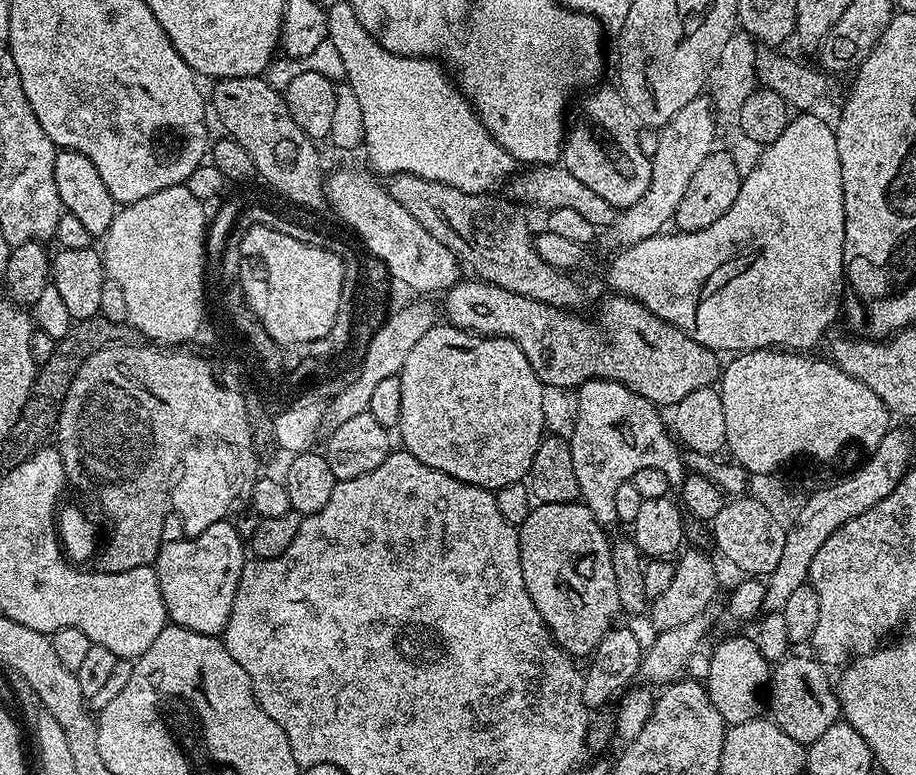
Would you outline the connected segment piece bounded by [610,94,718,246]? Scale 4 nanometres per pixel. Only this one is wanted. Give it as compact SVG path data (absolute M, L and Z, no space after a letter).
M707 95L695 96L674 118L659 129L656 136L656 149L652 155L652 173L650 186L634 206L623 209L610 229L612 240L616 246L637 244L651 236L658 236L675 221L678 206L682 206L682 198L686 198L686 190L690 190L690 178L698 171L698 166L706 162L706 158L714 151L712 144L716 140L718 125L713 102Z

